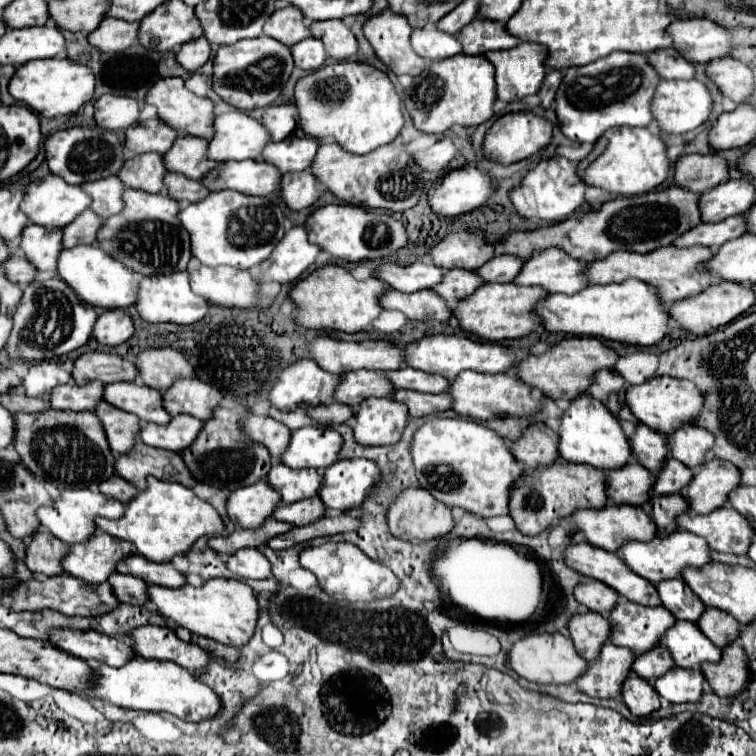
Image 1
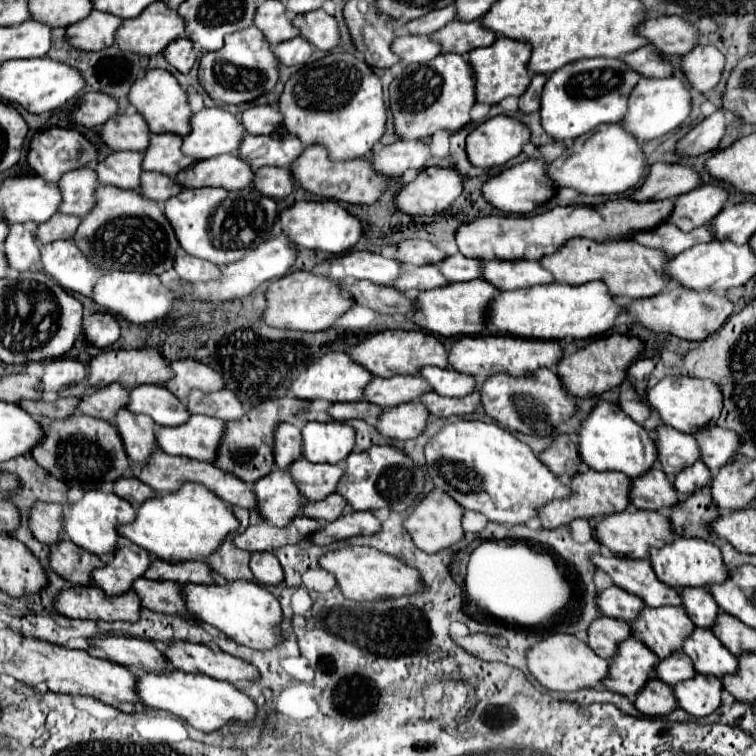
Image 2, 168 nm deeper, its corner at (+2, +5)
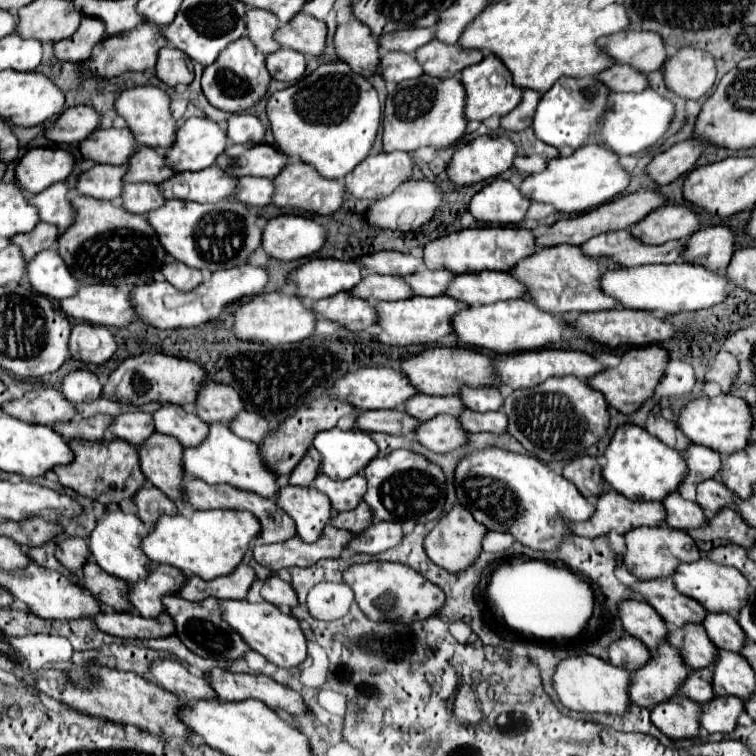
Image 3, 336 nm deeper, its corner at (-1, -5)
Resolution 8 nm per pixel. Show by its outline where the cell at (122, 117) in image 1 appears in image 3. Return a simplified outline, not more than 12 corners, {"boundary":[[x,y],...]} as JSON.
{"boundary":[[71,106],[47,138],[79,144],[101,128],[99,110]]}

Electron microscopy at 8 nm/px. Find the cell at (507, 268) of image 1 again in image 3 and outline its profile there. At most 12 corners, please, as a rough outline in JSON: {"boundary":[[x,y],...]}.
{"boundary":[[421,268],[405,276],[419,296],[439,296],[455,272]]}

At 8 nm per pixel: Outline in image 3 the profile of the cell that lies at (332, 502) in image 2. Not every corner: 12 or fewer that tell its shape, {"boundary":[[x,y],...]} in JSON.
{"boundary":[[361,502],[351,512],[331,518],[331,526],[361,532],[373,522],[371,510]]}

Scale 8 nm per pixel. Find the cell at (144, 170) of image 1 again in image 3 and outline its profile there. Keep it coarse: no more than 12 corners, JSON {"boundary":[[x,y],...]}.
{"boundary":[[97,164],[83,172],[77,192],[99,200],[123,194],[125,166]]}

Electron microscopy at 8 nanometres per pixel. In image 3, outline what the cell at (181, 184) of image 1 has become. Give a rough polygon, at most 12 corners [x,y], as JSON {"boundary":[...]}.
{"boundary":[[127,184],[123,208],[147,214],[165,204],[157,184]]}

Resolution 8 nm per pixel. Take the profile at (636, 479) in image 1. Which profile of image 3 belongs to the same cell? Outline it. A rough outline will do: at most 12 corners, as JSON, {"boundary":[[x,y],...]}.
{"boundary":[[679,492],[663,500],[671,528],[703,526],[703,510]]}

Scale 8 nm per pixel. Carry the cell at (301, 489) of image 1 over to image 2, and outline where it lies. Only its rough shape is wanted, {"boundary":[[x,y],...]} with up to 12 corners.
{"boundary":[[300,458],[290,474],[310,502],[336,492],[344,470]]}

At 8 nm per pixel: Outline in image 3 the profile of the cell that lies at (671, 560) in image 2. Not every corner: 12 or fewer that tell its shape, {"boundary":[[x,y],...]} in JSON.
{"boundary":[[707,556],[679,564],[681,594],[709,612],[739,612],[747,578]]}

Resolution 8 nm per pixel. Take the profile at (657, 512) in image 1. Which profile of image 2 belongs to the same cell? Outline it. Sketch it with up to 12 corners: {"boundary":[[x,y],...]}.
{"boundary":[[710,488],[672,508],[678,536],[708,540],[718,516]]}

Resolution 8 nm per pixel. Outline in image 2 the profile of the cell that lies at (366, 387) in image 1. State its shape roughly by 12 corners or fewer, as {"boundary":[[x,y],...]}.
{"boundary":[[420,376],[374,378],[364,398],[382,408],[432,392]]}

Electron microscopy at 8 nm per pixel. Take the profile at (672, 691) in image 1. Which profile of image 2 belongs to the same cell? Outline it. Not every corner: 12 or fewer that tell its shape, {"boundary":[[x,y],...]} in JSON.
{"boundary":[[696,674],[674,686],[678,706],[696,718],[722,704],[720,678]]}

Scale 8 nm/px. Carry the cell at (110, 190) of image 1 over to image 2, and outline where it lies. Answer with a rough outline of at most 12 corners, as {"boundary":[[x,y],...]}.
{"boundary":[[90,168],[70,170],[58,180],[58,212],[84,216],[98,186]]}

